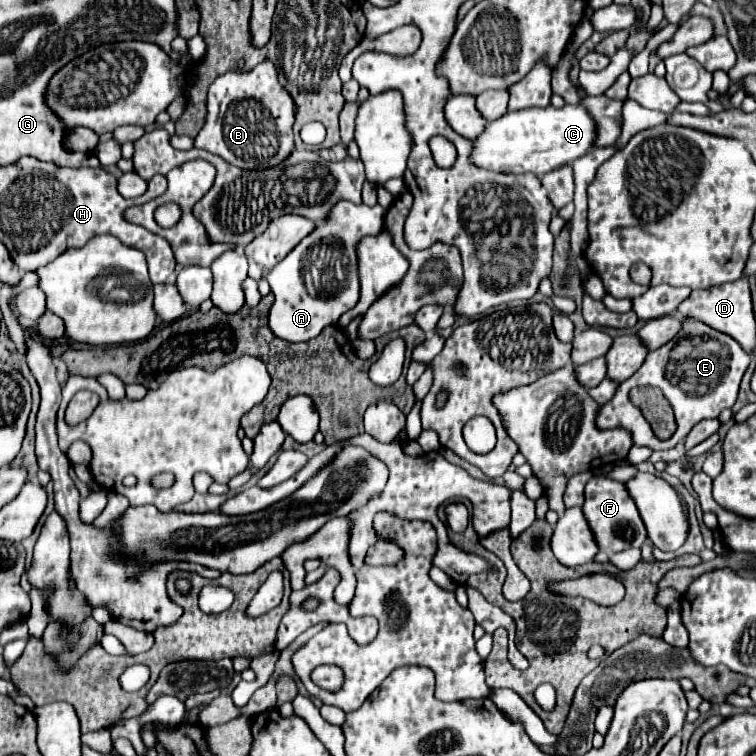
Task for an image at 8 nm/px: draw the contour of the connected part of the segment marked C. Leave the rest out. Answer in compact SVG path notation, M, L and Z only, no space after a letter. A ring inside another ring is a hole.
M565 103L561 109L545 107L545 109L523 109L515 113L505 113L501 119L491 121L475 139L475 151L471 159L475 165L499 173L533 173L537 177L559 169L563 165L573 163L583 157L597 139L597 123L589 115L589 111L577 103Z

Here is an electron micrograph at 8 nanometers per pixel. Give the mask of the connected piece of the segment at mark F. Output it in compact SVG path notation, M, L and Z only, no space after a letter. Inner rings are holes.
M591 477L585 487L585 505L583 505L585 519L597 539L601 551L617 553L627 547L641 547L647 541L647 531L637 511L637 505L629 497L625 483L619 483L609 477Z

